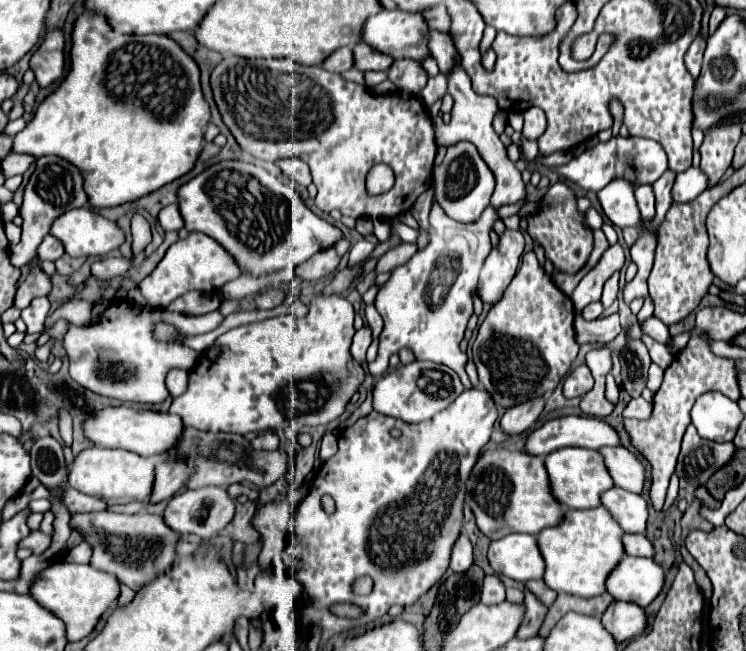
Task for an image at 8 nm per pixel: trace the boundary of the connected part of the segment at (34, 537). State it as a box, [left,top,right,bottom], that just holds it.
[18,531,52,555]

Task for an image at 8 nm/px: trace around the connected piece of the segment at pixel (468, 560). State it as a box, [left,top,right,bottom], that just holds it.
[450,533,474,573]

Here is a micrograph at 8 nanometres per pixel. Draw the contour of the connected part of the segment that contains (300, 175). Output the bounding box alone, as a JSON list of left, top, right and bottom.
[278,159,312,187]

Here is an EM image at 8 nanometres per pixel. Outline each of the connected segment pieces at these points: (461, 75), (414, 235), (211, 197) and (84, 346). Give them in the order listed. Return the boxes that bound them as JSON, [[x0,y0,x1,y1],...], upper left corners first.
[[433,67,526,207],[392,219,418,243],[178,161,344,275],[64,301,224,403]]

